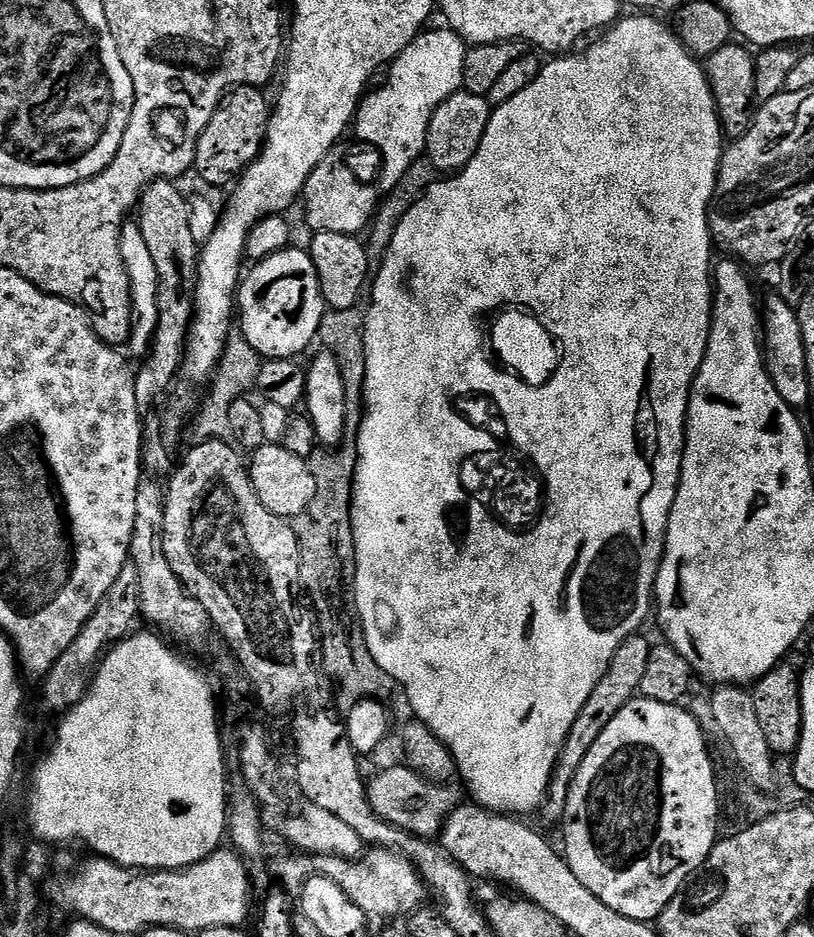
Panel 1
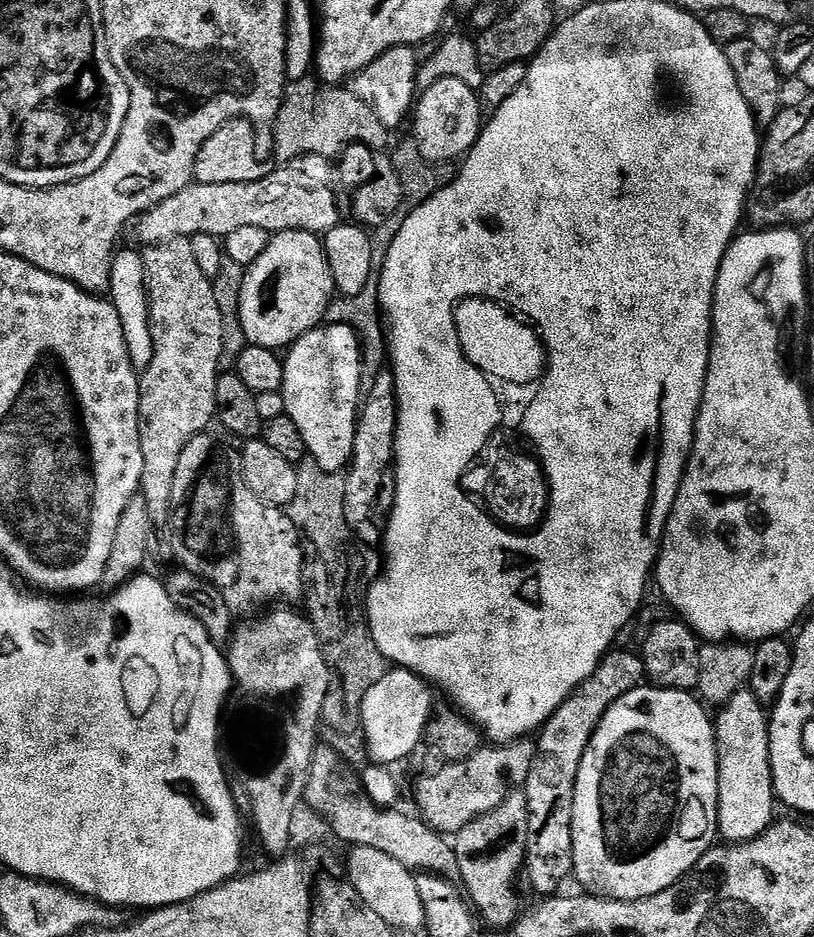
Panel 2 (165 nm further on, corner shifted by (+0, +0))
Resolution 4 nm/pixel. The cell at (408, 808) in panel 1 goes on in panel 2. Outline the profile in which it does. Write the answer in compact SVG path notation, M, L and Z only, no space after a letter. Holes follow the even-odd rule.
M521 738L481 746L474 754L470 754L470 758L462 758L462 762L445 763L440 766L444 768L438 769L433 776L424 776L416 784L419 819L441 834L460 832L462 826L482 814L488 814L507 798L510 791L508 780L512 786L522 786L528 781L535 753L535 739Z

